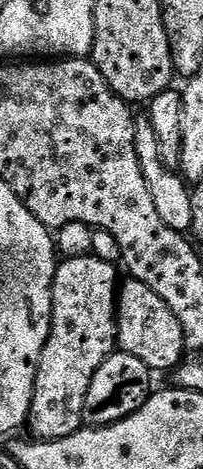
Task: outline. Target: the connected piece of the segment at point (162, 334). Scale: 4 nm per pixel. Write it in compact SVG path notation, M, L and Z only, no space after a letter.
M132 279L122 280L117 290L117 344L120 352L143 359L150 371L158 374L168 374L187 356L183 327L179 327L179 319L175 319L171 307L167 307L147 283Z

